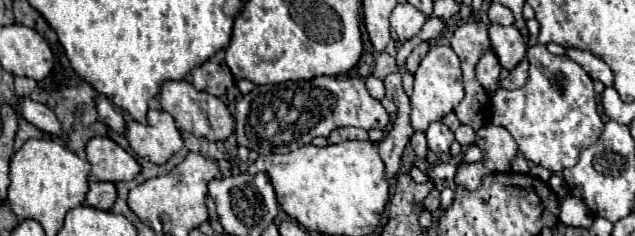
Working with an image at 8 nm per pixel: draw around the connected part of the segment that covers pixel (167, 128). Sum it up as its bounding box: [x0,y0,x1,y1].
[126,109,182,165]

